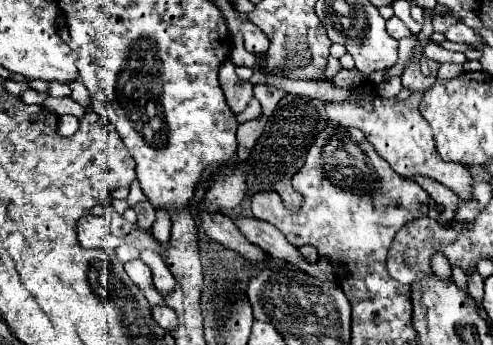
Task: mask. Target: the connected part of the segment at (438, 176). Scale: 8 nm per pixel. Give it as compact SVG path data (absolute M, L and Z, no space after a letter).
M412 93L404 103L398 103L396 99L374 99L374 111L364 111L358 103L330 103L326 107L328 119L342 125L342 127L356 127L360 129L366 139L376 147L380 157L384 157L390 167L402 175L402 177L414 177L424 175L430 179L436 179L438 183L444 183L450 191L456 191L460 199L474 199L472 197L472 175L470 171L460 163L446 163L436 155L432 129L424 121L424 117L418 111L418 103L422 99L422 93Z

